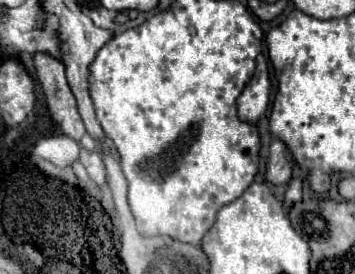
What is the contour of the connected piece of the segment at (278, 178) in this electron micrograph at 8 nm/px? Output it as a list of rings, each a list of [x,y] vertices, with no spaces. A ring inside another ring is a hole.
[[[274,139],[270,145],[270,161],[268,161],[268,173],[266,179],[274,185],[288,183],[294,169],[294,155],[288,151],[286,143],[280,139]]]

